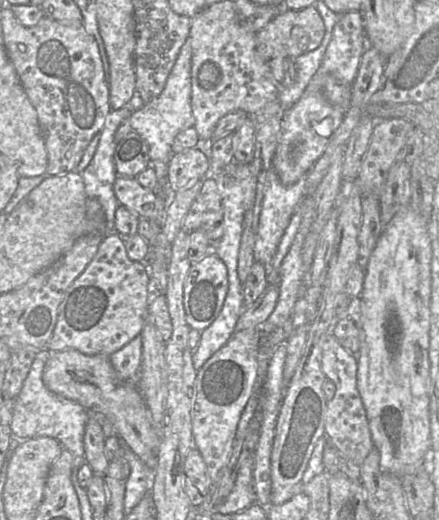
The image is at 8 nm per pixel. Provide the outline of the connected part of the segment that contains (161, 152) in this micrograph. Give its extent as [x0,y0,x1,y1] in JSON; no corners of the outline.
[130,37,195,179]

